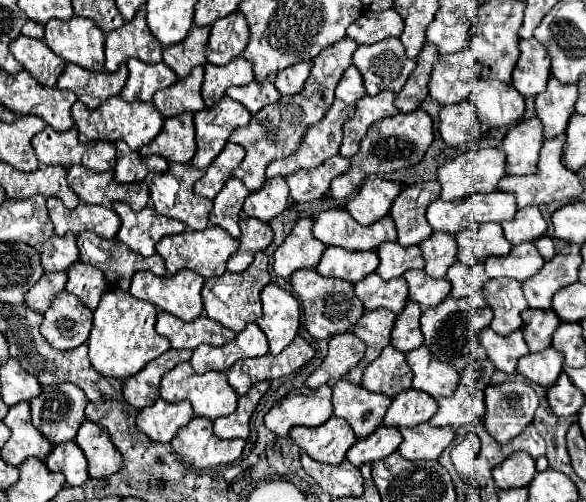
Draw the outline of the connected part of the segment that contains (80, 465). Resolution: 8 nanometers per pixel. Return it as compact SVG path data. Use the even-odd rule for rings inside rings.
M71 440L57 444L51 454L45 460L49 472L61 472L69 486L81 486L89 474L87 474L87 458L81 454L81 448Z

